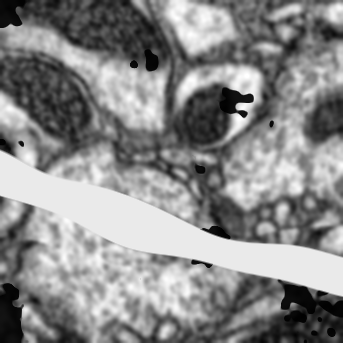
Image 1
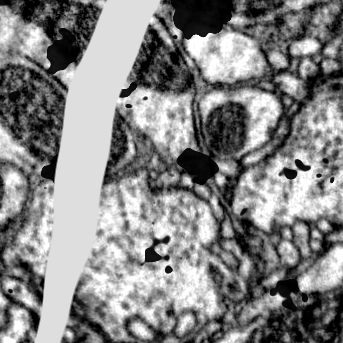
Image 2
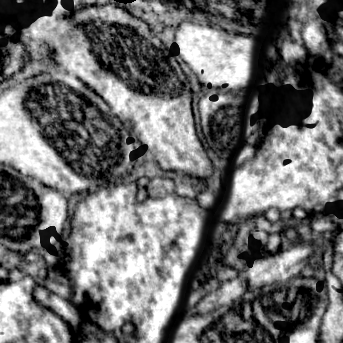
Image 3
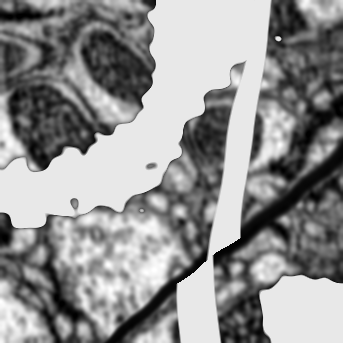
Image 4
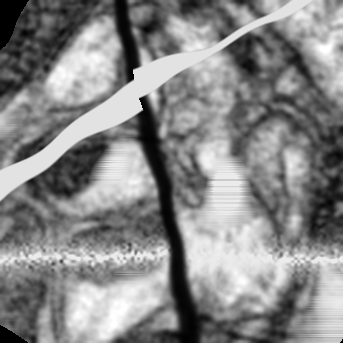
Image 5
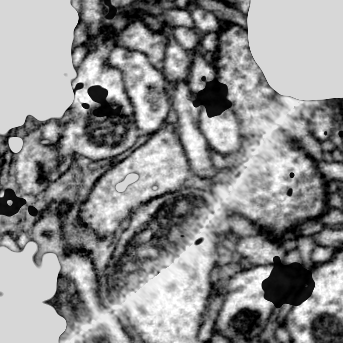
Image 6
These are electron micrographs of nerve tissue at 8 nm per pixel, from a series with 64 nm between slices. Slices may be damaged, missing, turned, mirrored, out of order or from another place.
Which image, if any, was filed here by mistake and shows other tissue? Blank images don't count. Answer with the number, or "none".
none

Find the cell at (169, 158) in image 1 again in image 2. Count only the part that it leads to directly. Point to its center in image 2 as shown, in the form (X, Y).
(231, 170)

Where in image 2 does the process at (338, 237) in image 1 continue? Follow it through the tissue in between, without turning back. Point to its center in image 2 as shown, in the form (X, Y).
(335, 265)

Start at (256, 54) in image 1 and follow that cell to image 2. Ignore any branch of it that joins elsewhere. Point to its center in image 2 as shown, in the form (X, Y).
(296, 88)

